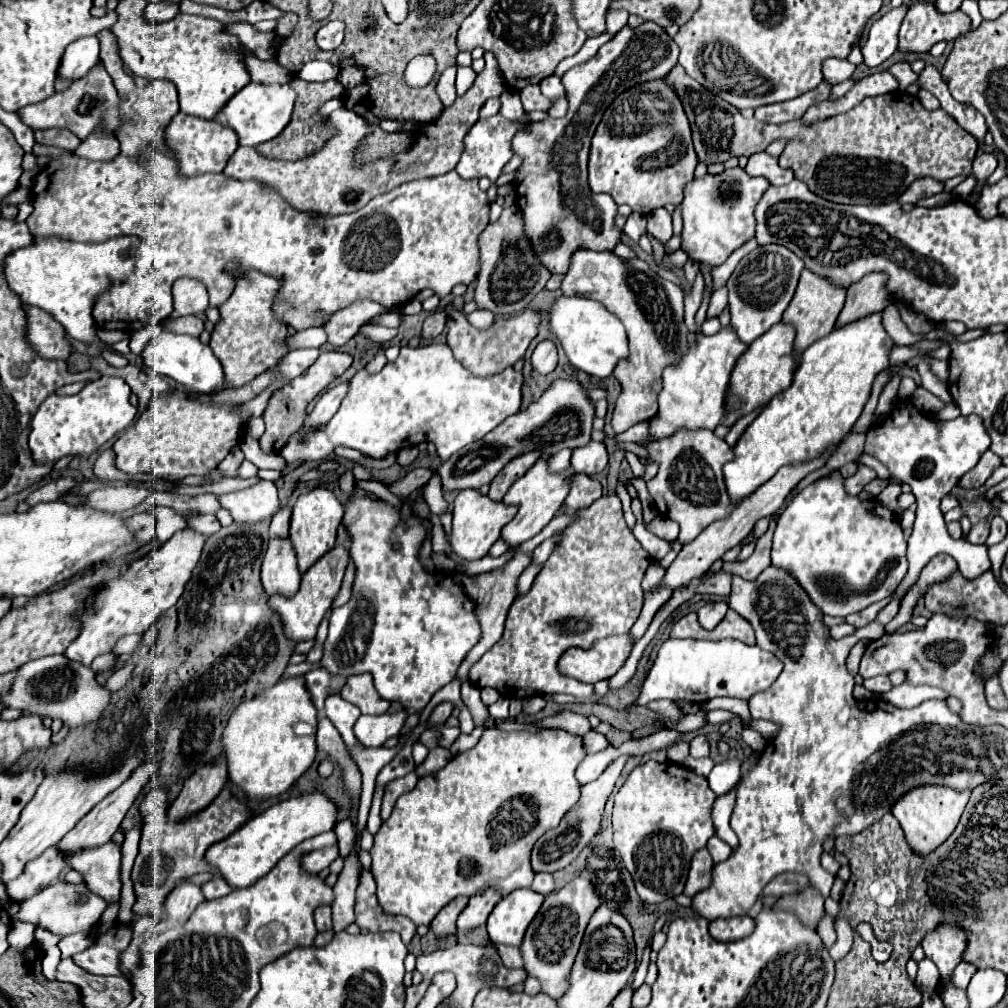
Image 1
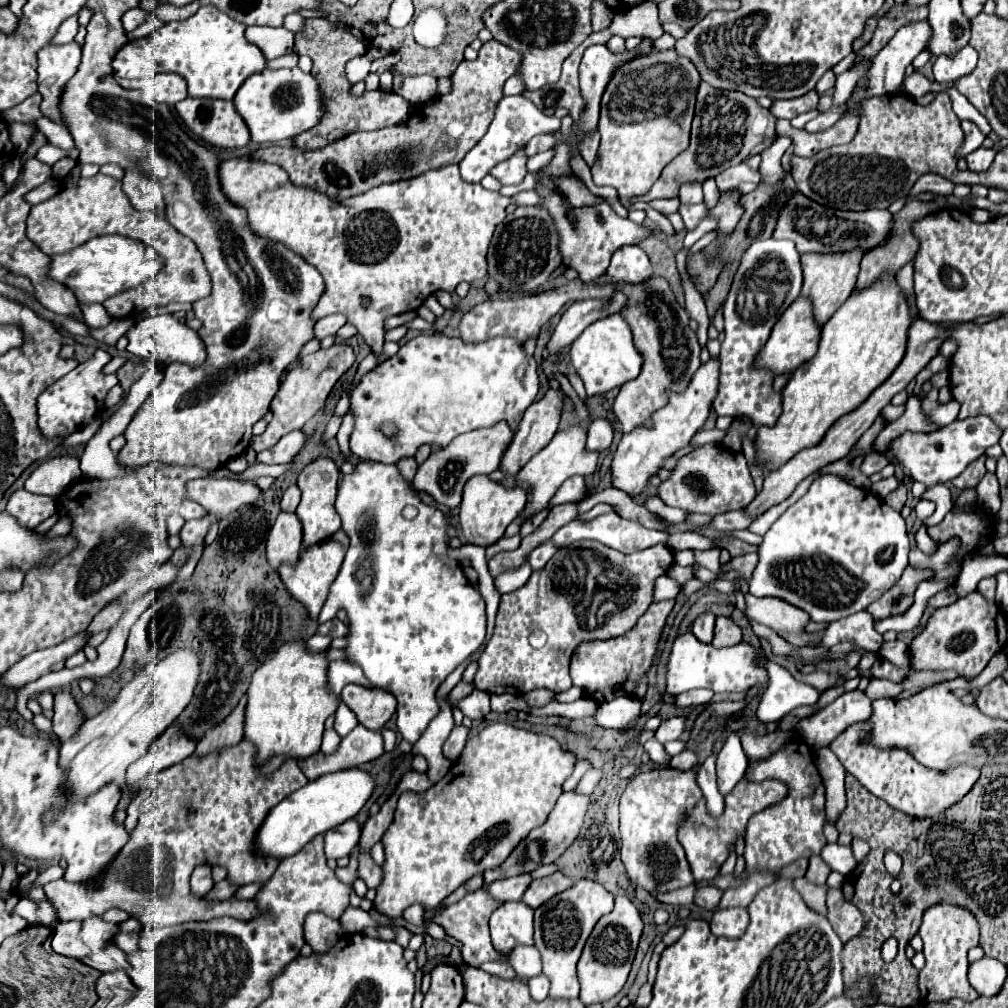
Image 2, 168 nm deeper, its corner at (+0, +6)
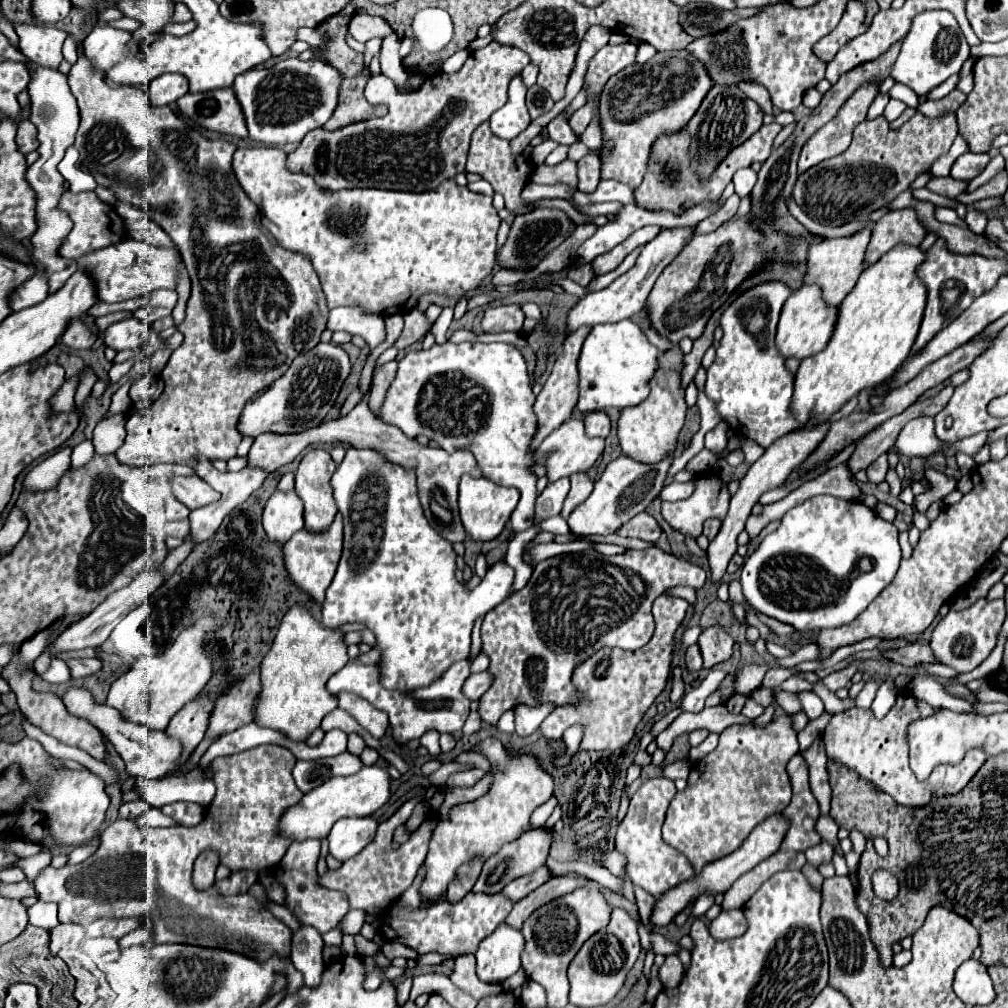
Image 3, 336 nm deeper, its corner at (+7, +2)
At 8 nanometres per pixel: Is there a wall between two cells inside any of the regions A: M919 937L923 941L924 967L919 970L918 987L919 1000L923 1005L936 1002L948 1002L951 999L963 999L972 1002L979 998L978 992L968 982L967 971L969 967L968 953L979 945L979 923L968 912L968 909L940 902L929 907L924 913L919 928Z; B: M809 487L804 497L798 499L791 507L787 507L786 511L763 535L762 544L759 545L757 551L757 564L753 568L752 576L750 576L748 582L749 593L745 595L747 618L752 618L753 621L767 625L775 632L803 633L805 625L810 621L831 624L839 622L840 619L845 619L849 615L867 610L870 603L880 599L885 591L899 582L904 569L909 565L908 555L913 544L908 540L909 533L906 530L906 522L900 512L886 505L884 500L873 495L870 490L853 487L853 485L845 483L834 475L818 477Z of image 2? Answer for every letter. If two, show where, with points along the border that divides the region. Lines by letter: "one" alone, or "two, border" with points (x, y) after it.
A: one
B: two, border (748, 593), (760, 597), (781, 598), (794, 606), (798, 606), (810, 620)

